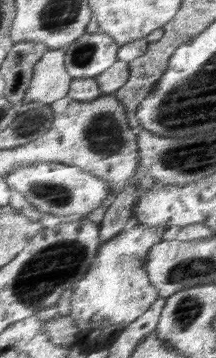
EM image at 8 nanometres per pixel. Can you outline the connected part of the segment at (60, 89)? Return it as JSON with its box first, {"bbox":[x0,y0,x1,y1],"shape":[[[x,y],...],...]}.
{"bbox":[25,48,74,105],"shape":[[[67,48],[50,49],[39,61],[25,103],[36,101],[41,105],[54,104],[70,96],[74,77],[66,65],[67,55]]]}

